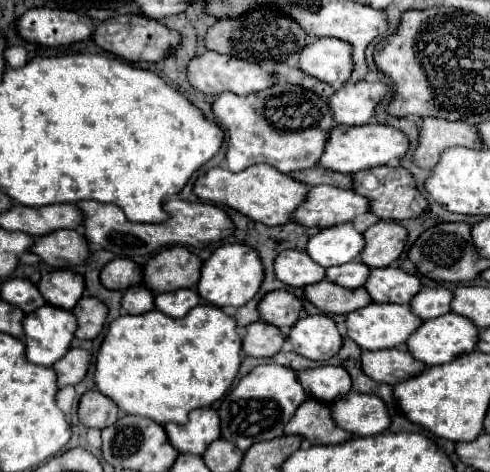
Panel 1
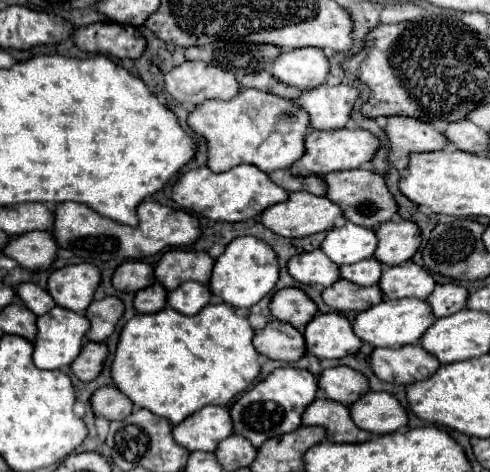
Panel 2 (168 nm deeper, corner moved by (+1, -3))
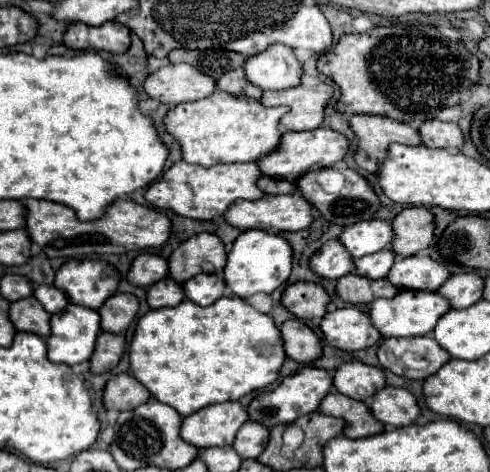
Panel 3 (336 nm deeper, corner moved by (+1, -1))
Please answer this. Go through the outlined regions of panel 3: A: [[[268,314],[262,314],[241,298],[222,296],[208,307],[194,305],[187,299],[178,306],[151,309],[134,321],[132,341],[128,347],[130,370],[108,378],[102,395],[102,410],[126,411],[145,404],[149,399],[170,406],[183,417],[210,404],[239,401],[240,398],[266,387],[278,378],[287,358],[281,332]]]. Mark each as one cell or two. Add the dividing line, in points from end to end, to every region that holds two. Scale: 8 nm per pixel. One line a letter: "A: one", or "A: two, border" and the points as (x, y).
A: two, border (129, 372), (144, 387), (151, 398)

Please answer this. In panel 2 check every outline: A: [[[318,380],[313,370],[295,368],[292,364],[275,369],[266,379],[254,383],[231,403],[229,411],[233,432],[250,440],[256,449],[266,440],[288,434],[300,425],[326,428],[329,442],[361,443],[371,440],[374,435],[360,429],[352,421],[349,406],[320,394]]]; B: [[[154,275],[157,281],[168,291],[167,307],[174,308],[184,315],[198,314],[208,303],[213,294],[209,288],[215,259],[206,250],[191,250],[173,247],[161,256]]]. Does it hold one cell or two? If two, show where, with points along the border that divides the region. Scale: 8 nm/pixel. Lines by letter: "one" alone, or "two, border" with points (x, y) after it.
A: two, border (320, 394), (302, 412), (302, 424)
B: two, border (208, 285), (199, 281), (188, 280), (180, 283), (169, 293)

